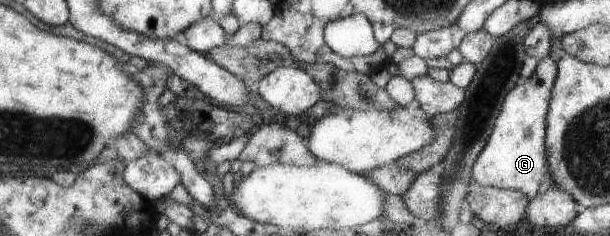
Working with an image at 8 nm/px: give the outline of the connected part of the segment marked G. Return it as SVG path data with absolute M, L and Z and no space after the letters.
M549 56L538 60L533 74L516 84L503 99L492 132L472 167L472 178L482 186L517 190L529 199L544 194L554 181L550 177L545 153L545 116L550 90L556 77L557 66Z

